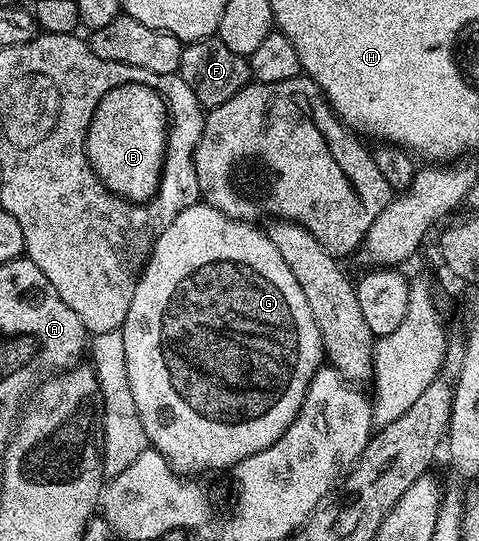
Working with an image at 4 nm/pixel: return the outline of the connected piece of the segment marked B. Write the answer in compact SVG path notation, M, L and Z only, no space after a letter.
M122 84L99 101L88 124L87 159L112 193L137 204L151 200L160 187L168 139L168 111L160 95L144 84Z

